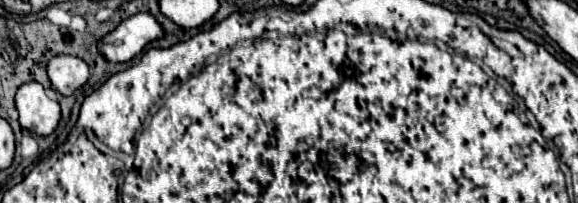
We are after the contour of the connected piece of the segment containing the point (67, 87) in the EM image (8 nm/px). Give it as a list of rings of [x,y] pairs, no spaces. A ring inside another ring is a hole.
[[[56,55],[48,63],[48,77],[52,81],[54,91],[62,95],[72,95],[88,81],[90,67],[80,57]]]

